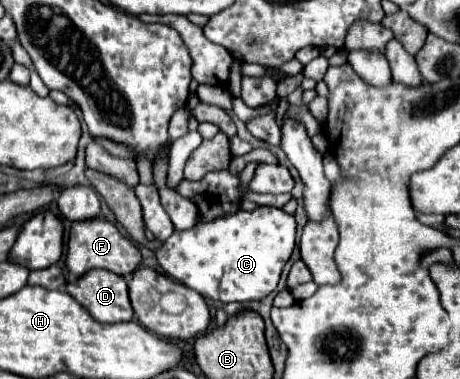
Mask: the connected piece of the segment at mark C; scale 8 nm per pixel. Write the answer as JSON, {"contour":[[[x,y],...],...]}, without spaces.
{"contour":[[[259,206],[251,212],[231,212],[189,230],[173,232],[157,250],[159,266],[177,282],[219,302],[261,300],[275,290],[285,262],[295,248],[295,218],[281,208]]]}

